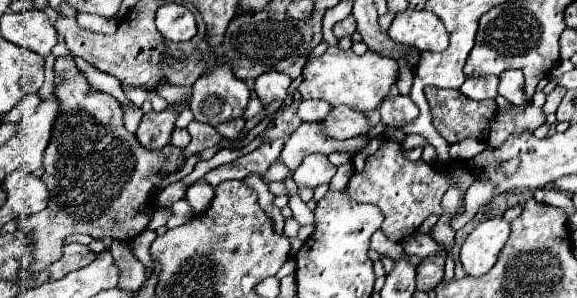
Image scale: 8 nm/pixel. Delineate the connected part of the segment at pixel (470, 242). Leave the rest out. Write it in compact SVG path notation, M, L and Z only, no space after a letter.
M503 215L491 217L487 221L481 221L465 239L461 247L461 263L467 275L485 275L489 271L499 251L503 249L507 237L511 233L509 221L503 219Z

